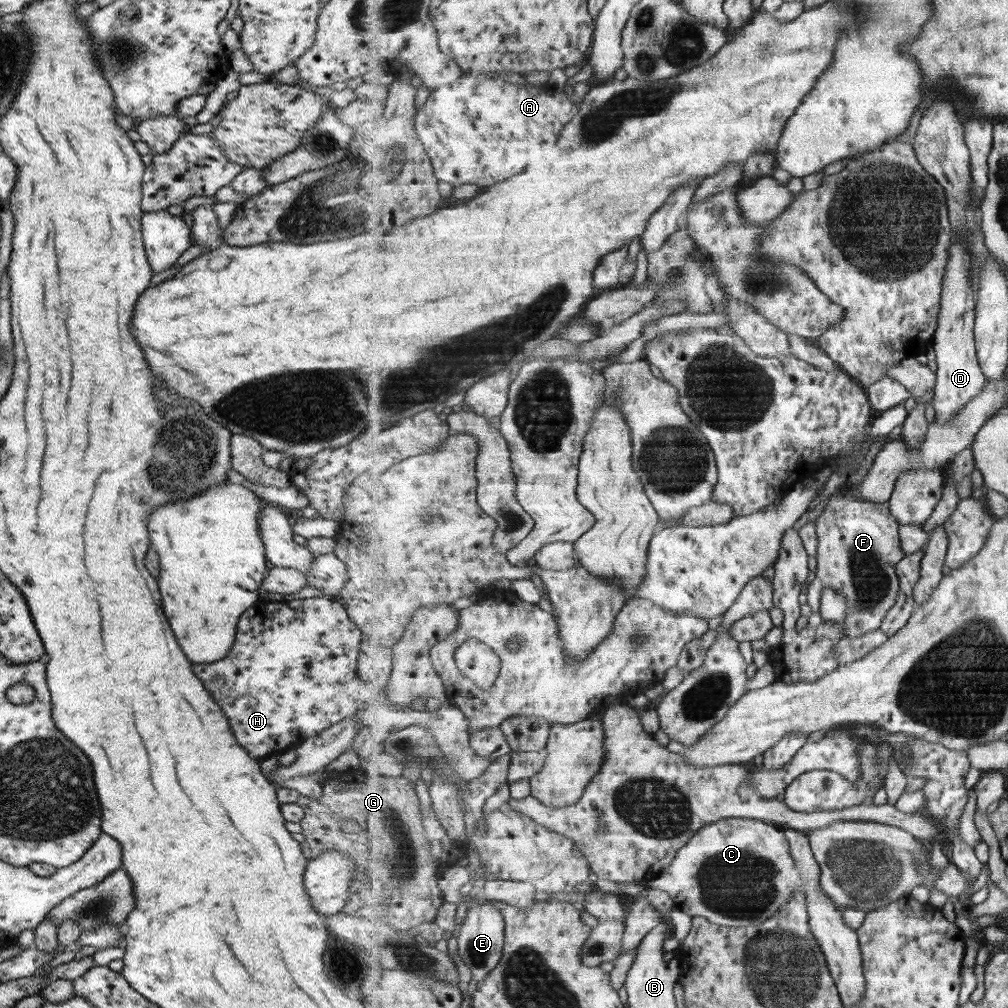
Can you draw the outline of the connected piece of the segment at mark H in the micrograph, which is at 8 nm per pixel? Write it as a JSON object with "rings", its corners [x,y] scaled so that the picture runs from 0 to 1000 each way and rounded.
{"rings":[[[318,591],[311,593],[291,594],[289,598],[277,595],[269,597],[267,595],[253,596],[243,607],[237,610],[237,615],[234,619],[234,629],[232,637],[225,646],[225,649],[213,657],[203,659],[189,659],[189,667],[200,677],[202,684],[208,688],[208,691],[213,695],[213,698],[218,700],[221,710],[224,712],[228,725],[232,730],[233,736],[249,752],[259,754],[269,748],[283,745],[285,742],[294,740],[299,734],[313,729],[315,726],[326,722],[330,718],[334,718],[343,710],[356,710],[358,720],[360,721],[370,710],[383,710],[383,708],[368,708],[367,698],[374,700],[376,698],[383,700],[384,690],[382,685],[376,682],[368,682],[367,679],[362,679],[353,668],[354,652],[359,629],[357,625],[347,616],[343,605],[338,601],[338,598],[331,593]]]}

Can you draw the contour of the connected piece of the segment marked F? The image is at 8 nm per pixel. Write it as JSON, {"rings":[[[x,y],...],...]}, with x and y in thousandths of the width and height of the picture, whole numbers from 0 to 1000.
{"rings":[[[856,476],[844,483],[835,483],[831,490],[823,494],[817,507],[809,516],[813,535],[811,565],[806,573],[809,575],[803,583],[803,599],[806,607],[814,607],[813,597],[816,585],[827,583],[834,586],[839,593],[837,617],[839,617],[840,632],[850,633],[858,629],[867,628],[874,624],[879,609],[886,603],[893,588],[893,573],[889,566],[889,560],[899,553],[894,544],[893,518],[885,511],[883,497],[864,499],[852,493],[852,482]]]}

